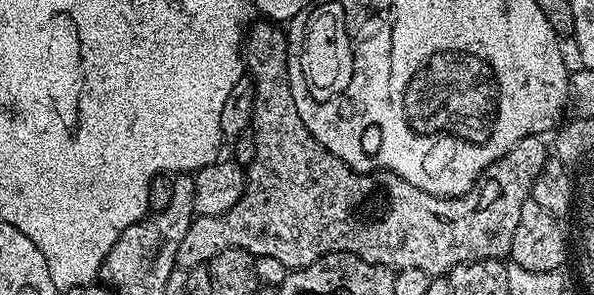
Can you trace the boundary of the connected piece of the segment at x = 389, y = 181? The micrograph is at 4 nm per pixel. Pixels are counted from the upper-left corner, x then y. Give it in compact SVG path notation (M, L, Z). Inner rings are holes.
M251 23L244 37L244 68L252 77L254 86L254 109L252 110L250 132L256 142L256 158L248 165L246 193L242 195L240 202L236 202L236 206L232 210L228 210L223 216L195 215L194 221L188 226L188 234L184 234L184 238L180 242L177 267L192 269L197 264L206 264L217 252L228 250L229 248L239 248L250 253L255 258L263 256L266 260L275 260L276 263L283 264L286 270L303 268L312 262L316 262L321 256L327 256L333 252L347 252L353 256L359 256L364 262L383 264L385 268L395 270L415 268L416 270L424 270L433 278L449 273L450 269L456 267L458 264L467 264L473 260L502 260L509 257L510 247L512 246L512 234L516 234L516 226L520 223L520 209L524 206L526 200L531 199L536 178L542 172L542 167L546 165L548 159L548 153L546 153L546 146L548 150L548 144L542 141L545 139L538 136L529 136L520 142L516 142L516 146L512 146L512 150L508 150L508 154L504 154L499 160L492 162L492 166L488 166L482 171L482 177L462 196L448 197L428 194L428 190L420 190L420 186L412 186L412 182L404 182L404 178L400 178L391 172L383 172L381 170L373 174L358 172L355 168L348 167L340 158L333 156L324 146L320 146L320 142L316 142L316 138L312 138L312 134L304 126L299 101L292 98L292 90L290 89L292 72L288 67L287 33L283 29L281 32L278 29L281 27L277 23L261 23Z

